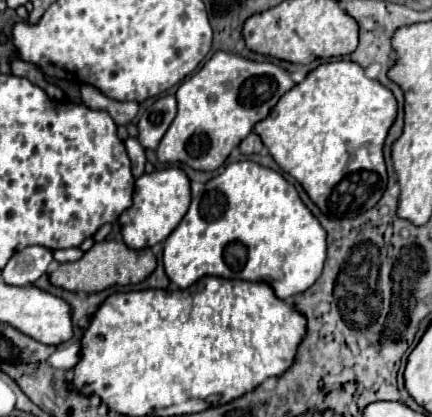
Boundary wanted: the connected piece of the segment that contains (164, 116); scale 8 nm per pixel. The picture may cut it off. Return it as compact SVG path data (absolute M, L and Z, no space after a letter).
M164 95L156 99L140 117L138 121L138 141L146 149L156 149L160 139L164 137L166 129L176 117L176 99L174 95Z

